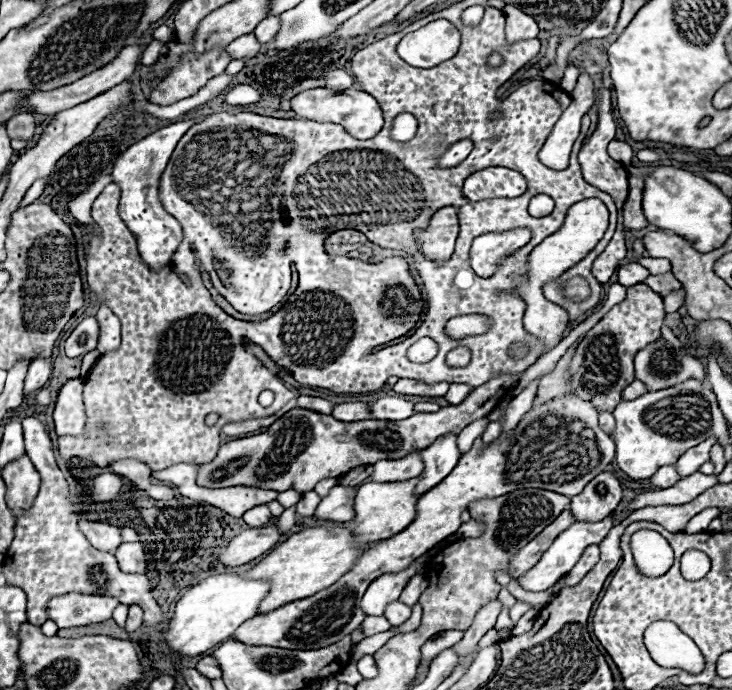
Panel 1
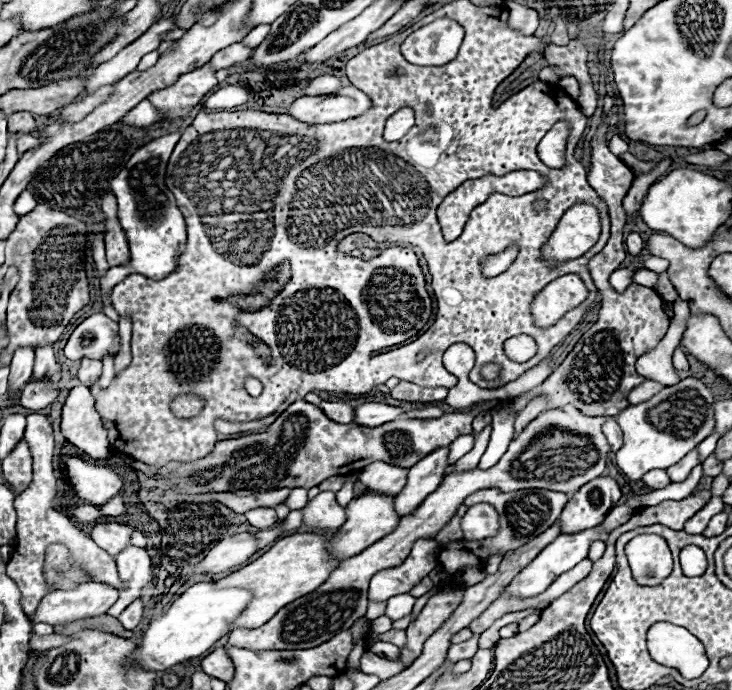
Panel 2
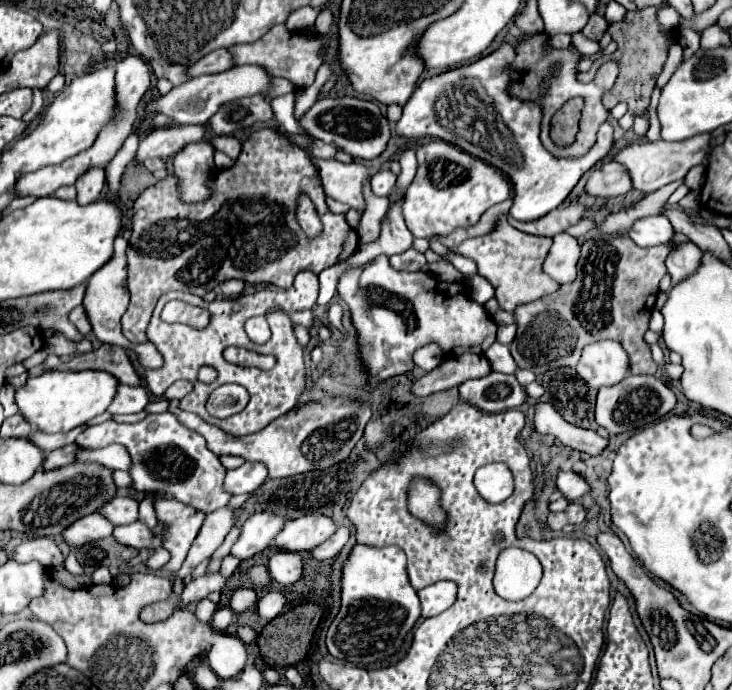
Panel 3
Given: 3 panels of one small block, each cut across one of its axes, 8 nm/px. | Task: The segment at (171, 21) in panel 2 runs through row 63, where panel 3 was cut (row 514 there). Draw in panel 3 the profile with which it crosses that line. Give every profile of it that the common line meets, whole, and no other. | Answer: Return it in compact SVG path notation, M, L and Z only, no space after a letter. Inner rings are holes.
M116 496L106 504L102 514L108 516L108 520L112 520L112 524L116 526L132 524L138 520L138 500L130 496Z

